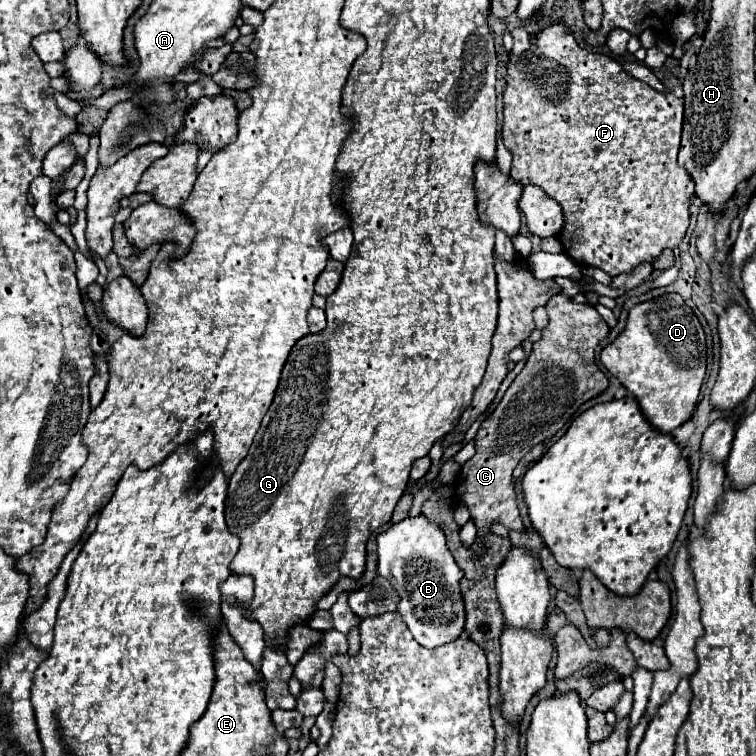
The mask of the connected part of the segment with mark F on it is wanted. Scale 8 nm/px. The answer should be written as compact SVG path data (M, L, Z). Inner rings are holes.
M552 24L544 30L538 30L534 38L536 42L530 44L530 48L524 54L520 56L510 54L508 60L506 90L504 90L504 144L514 158L510 174L514 176L514 180L522 182L524 186L526 184L540 186L548 196L552 196L562 206L564 228L560 230L558 240L564 248L564 254L568 254L572 260L576 260L582 266L602 268L612 276L632 272L632 268L636 268L640 260L654 260L660 256L664 248L676 248L682 242L690 224L688 194L686 194L686 188L690 184L690 174L676 162L680 150L682 124L684 124L684 102L678 100L672 92L656 92L648 84L636 80L614 58L598 52L588 52L586 48L578 46L572 32L564 24Z

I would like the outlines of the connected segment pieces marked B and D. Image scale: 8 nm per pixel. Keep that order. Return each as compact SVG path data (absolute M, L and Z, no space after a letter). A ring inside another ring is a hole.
M418 514L414 518L406 518L394 526L390 526L386 532L378 534L378 574L386 572L388 580L392 586L400 592L400 604L398 612L402 614L404 622L408 624L408 630L414 634L414 638L424 646L424 648L438 648L444 646L452 640L456 640L462 630L464 630L464 600L460 594L460 578L464 572L458 568L454 562L448 546L446 546L446 536L442 528L434 522L430 522L426 516ZM392 570L406 570L406 578L398 578Z
M664 294L660 298L634 306L630 310L624 332L614 340L614 344L602 350L600 360L606 370L614 374L620 384L632 394L632 398L636 398L644 418L648 418L652 428L656 428L658 432L670 434L674 428L692 418L692 412L698 404L700 386L706 376L706 338L700 320L678 294Z

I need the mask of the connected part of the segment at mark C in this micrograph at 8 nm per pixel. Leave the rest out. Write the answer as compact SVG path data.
M566 294L554 296L550 300L550 304L546 304L546 310L550 316L550 324L542 330L542 338L538 342L534 342L534 350L532 350L530 360L524 366L524 370L514 378L514 382L502 396L500 404L496 406L496 410L480 424L476 438L474 438L476 454L472 460L468 460L460 468L460 474L456 478L456 482L458 482L456 500L462 502L470 510L470 514L478 526L478 536L480 536L480 532L488 532L492 522L500 522L508 530L518 530L518 532L524 528L520 512L518 512L518 504L516 504L514 480L512 480L512 472L514 472L516 464L524 458L524 454L528 454L532 450L532 446L546 442L546 438L552 438L554 434L558 434L570 422L570 418L574 418L574 414L580 410L580 406L584 402L596 398L598 394L602 394L608 388L608 378L598 368L596 356L594 356L600 340L604 340L610 332L610 326L604 322L604 318L596 312L594 306L576 304Z

